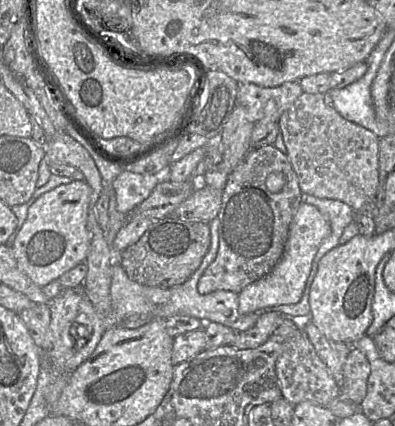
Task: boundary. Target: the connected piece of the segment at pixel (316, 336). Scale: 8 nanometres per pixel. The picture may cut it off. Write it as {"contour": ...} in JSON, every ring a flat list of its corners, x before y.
{"contour":[[311,321,305,326,305,333,318,357,325,363,340,389,342,367,352,345,327,338]]}

